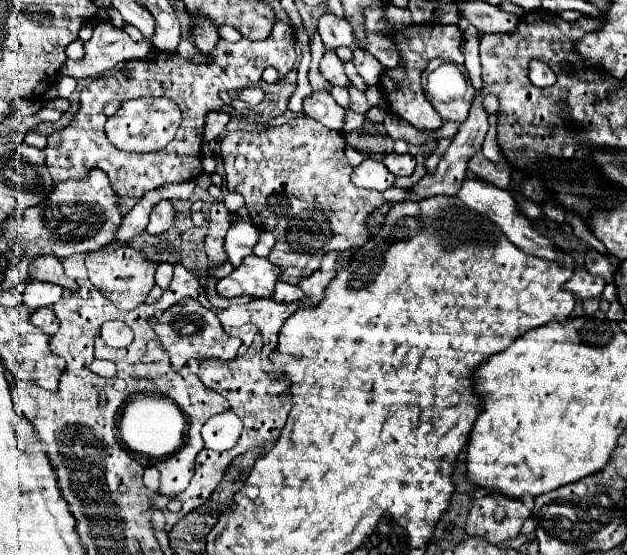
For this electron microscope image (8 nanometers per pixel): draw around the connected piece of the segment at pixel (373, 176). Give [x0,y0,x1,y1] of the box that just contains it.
[351,158,397,192]

